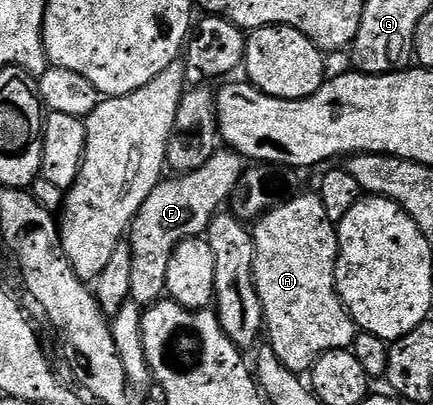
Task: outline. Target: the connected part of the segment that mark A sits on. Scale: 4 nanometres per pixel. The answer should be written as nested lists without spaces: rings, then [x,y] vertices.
[[[319,194],[277,202],[255,220],[252,240],[256,246],[252,276],[264,310],[266,343],[278,361],[286,369],[308,373],[327,351],[351,348],[358,328],[336,291],[338,227],[326,217]]]

